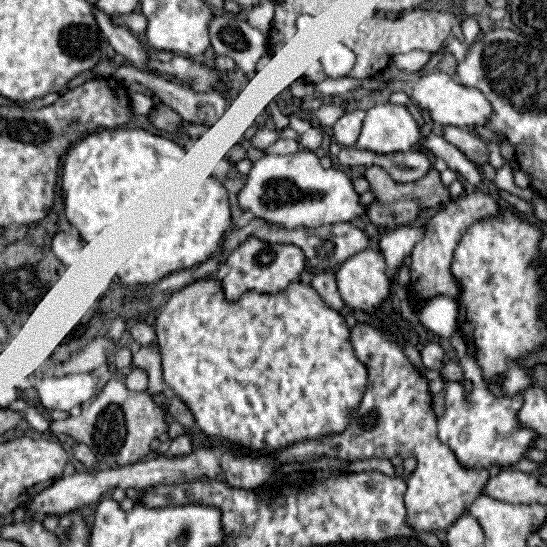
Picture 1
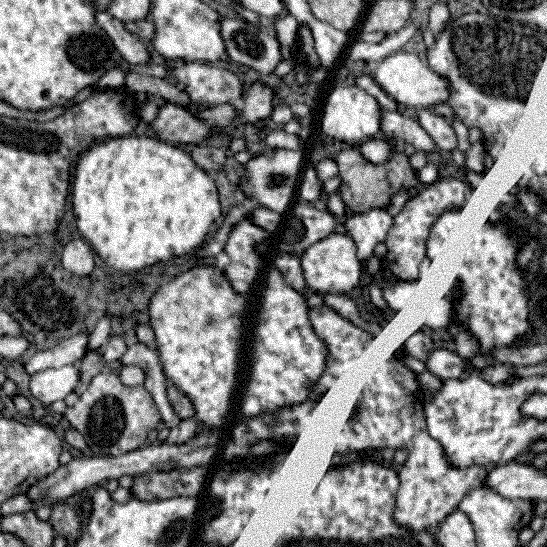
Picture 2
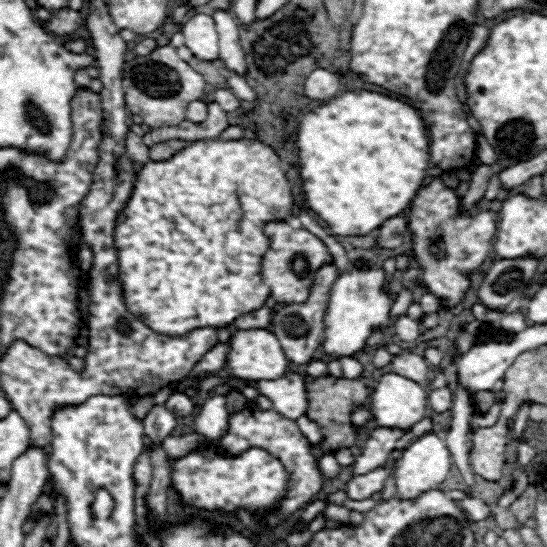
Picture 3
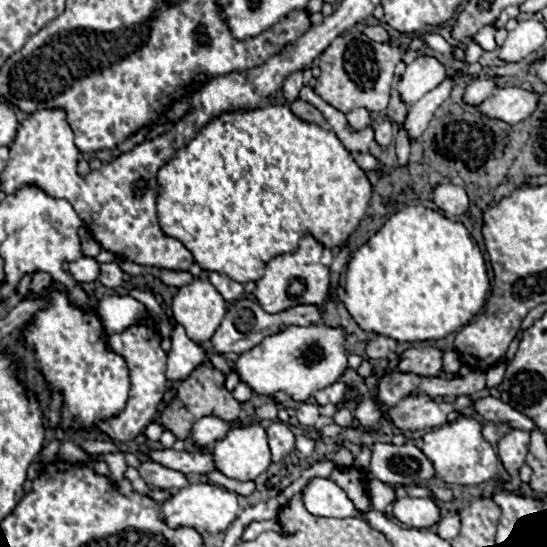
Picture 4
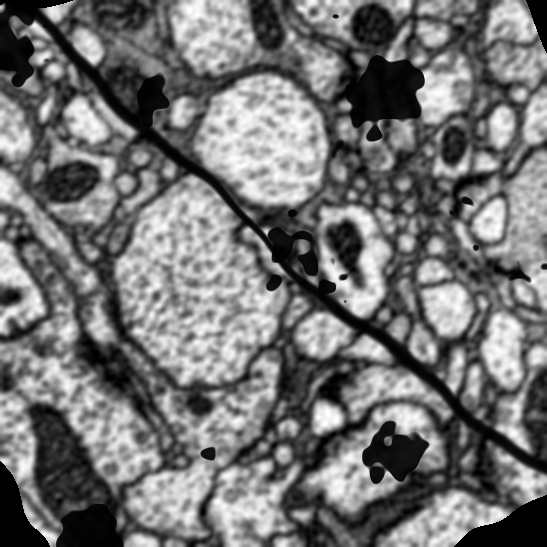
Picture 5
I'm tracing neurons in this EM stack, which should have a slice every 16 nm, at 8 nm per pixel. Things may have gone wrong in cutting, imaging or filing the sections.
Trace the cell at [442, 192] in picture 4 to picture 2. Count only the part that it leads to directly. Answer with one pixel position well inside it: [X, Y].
[77, 257]

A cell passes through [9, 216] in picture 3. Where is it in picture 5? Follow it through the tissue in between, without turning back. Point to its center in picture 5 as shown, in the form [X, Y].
[57, 425]

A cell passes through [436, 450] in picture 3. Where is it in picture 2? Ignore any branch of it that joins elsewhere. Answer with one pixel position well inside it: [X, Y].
[403, 76]

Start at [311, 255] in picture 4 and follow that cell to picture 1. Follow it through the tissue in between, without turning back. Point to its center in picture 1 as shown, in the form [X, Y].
[256, 266]

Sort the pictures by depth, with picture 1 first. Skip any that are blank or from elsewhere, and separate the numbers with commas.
1, 5, 4, 2, 3

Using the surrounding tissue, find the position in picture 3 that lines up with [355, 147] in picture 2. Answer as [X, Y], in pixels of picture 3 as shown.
[368, 399]

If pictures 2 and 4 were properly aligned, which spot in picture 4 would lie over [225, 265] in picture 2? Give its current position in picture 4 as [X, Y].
[323, 255]

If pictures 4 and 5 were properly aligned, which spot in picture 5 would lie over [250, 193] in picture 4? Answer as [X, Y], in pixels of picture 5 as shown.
[199, 295]

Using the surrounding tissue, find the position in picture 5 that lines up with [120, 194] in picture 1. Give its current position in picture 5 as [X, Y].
[258, 130]

